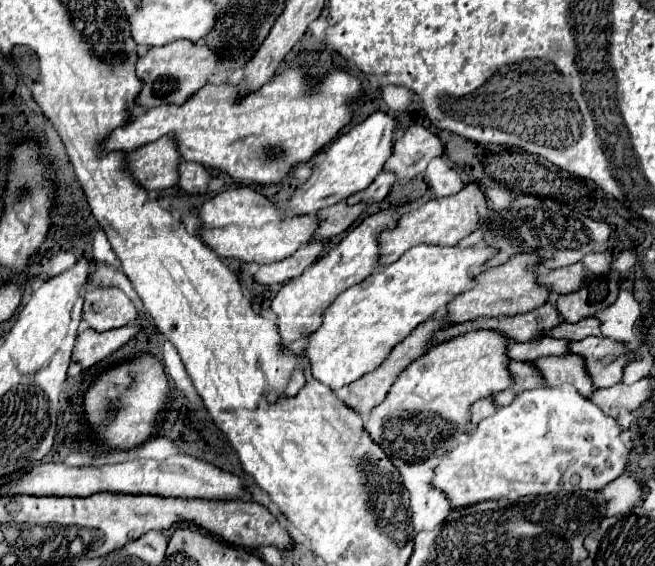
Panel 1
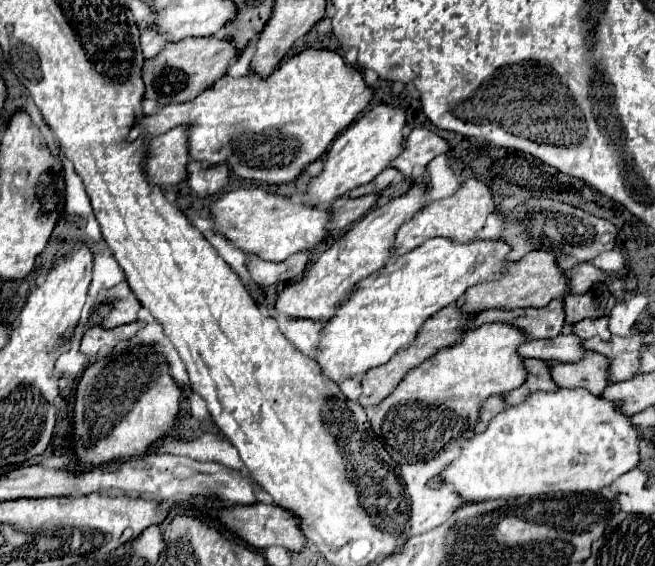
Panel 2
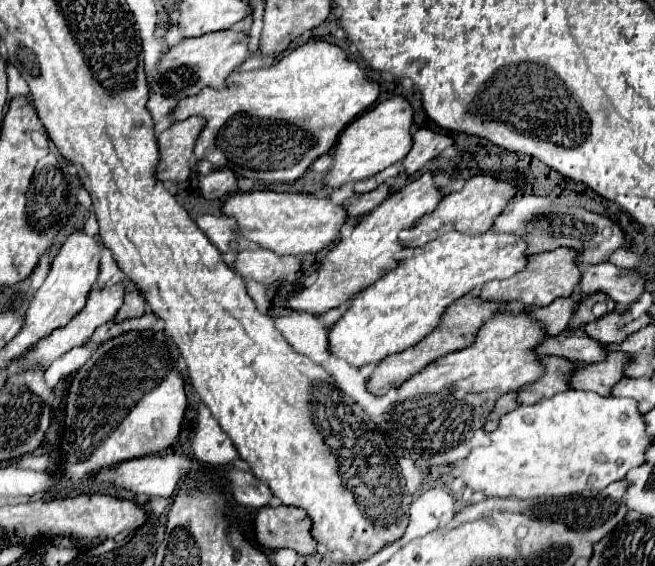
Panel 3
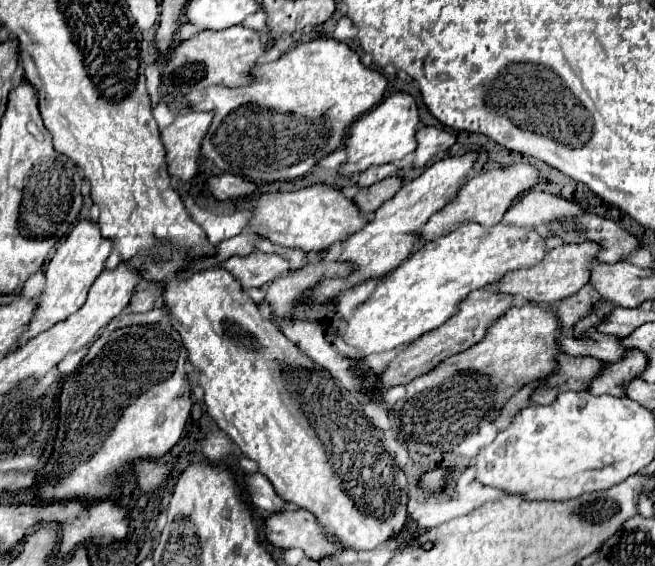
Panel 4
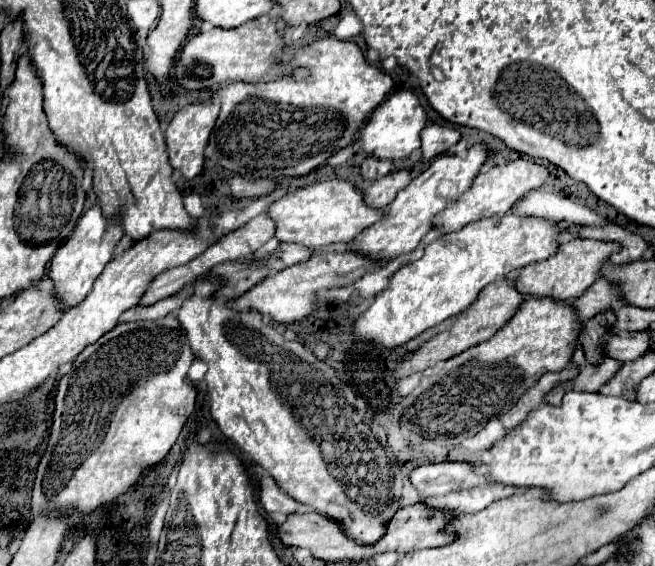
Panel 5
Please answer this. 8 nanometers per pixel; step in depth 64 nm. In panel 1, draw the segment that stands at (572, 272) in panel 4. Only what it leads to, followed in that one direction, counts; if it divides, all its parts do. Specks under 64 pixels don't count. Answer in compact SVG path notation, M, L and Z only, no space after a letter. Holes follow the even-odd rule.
M518 254L512 256L508 262L484 270L480 276L476 276L476 286L468 292L462 292L446 306L446 318L450 324L462 324L468 320L476 320L480 316L488 318L500 318L500 316L514 316L524 314L534 308L540 308L550 298L550 292L546 288L540 288L536 284L536 268L540 258L536 254Z

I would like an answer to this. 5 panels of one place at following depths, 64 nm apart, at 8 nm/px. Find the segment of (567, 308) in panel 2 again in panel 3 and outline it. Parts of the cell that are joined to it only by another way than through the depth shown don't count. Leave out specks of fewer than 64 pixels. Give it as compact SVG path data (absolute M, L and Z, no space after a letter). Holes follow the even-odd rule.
M596 292L596 294L580 300L580 304L578 304L578 308L576 308L576 312L574 312L572 320L570 320L570 328L580 328L586 322L598 320L598 314L596 314L596 308L594 306L598 306L600 302L606 304L606 312L612 312L614 302L608 300L608 296L604 296L604 292Z

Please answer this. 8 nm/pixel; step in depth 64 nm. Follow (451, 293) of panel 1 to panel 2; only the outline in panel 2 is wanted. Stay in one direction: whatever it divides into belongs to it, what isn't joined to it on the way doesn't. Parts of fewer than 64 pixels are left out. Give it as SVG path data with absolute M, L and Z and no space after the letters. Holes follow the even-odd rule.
M432 238L358 282L322 330L316 362L324 378L342 382L388 362L400 348L412 344L426 318L456 302L470 286L500 276L508 266L504 260L508 250L508 244L502 240L462 244Z

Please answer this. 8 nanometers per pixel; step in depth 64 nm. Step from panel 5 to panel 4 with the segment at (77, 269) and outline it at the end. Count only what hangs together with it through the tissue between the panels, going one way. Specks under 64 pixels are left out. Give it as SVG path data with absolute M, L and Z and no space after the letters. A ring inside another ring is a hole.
M82 220L68 234L68 238L62 242L62 246L58 246L54 258L48 264L46 286L44 286L42 294L38 296L38 306L28 324L28 330L24 332L24 336L20 336L20 340L16 342L16 348L26 344L32 336L38 336L40 332L52 328L54 324L66 320L70 314L74 314L84 304L88 288L100 276L110 252L112 252L112 242L104 240L102 234L98 234L98 224L92 224L90 220Z

